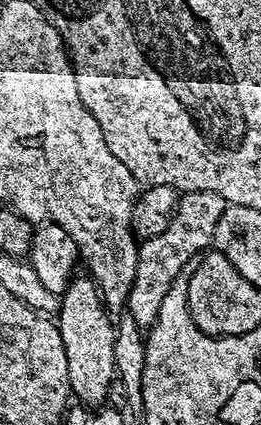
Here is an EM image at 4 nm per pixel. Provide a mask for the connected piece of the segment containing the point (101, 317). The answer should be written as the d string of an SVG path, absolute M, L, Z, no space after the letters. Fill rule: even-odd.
M90 276L84 278L76 277L67 291L61 296L59 311L57 313L57 325L61 332L61 344L65 344L65 360L69 360L69 384L72 395L76 399L80 398L82 405L87 408L99 408L104 405L107 397L110 399L111 385L117 382L115 369L115 338L117 326L111 323L108 307L105 305L103 295L99 292L99 287L95 285L95 279Z

